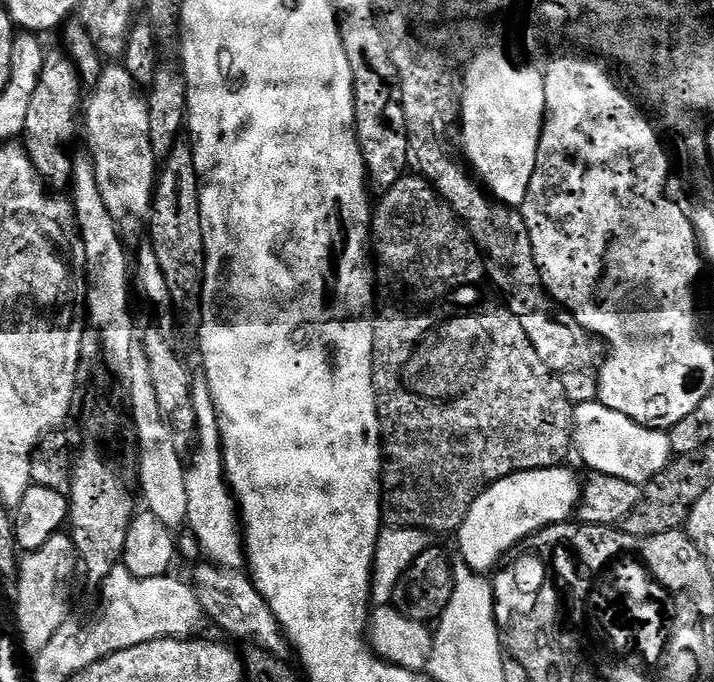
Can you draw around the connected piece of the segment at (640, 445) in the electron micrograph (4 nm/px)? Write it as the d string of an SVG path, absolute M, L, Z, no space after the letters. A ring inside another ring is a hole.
M599 399L585 400L583 404L575 405L572 414L572 442L575 455L580 455L581 462L586 466L585 469L610 474L614 478L622 478L626 482L634 482L641 486L654 479L673 459L667 431L643 428L638 422L626 418L626 414L610 410L600 403Z

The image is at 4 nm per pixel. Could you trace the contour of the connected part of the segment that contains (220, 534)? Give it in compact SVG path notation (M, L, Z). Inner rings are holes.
M202 374L193 375L190 398L196 415L196 443L191 449L191 462L187 465L185 482L189 503L187 527L196 536L205 561L220 568L237 568L245 563L242 524L238 519L238 505L224 474L224 448L220 445L218 410L214 406L214 394L210 394L210 382Z

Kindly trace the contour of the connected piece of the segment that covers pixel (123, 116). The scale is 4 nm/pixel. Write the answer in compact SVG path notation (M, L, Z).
M112 62L105 67L104 73L91 89L92 97L87 97L86 107L82 112L82 128L88 131L87 155L92 157L94 174L98 178L98 194L102 194L102 202L106 202L106 210L110 210L112 219L136 220L139 216L147 217L152 207L152 194L156 187L158 175L158 157L150 146L150 114L148 102L140 85L136 84L123 63Z

